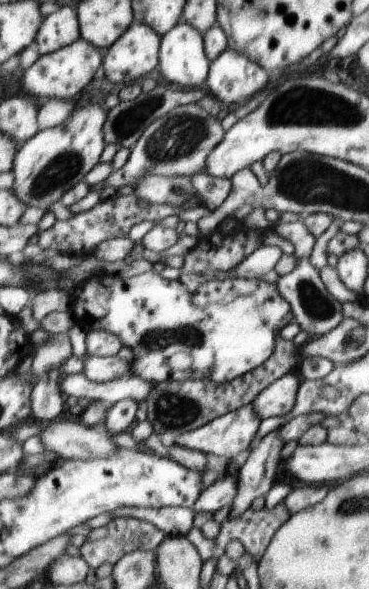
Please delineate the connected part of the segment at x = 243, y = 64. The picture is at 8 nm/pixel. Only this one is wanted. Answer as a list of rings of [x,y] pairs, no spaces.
[[[223,49],[213,60],[208,74],[207,93],[230,109],[261,93],[269,82],[269,73],[246,55]]]

